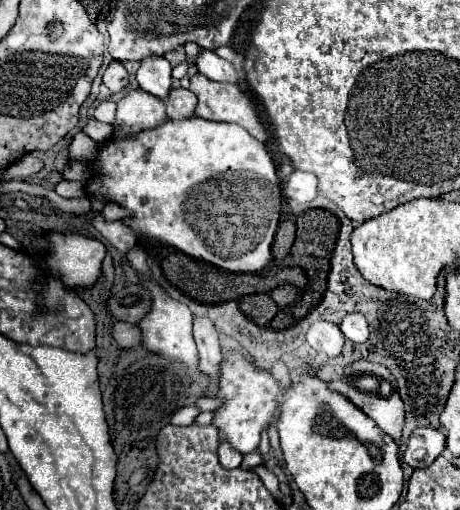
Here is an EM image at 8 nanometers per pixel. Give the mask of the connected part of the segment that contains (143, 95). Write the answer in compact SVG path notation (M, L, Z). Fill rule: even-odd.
M143 89L127 91L127 95L117 103L115 129L121 133L139 133L143 129L151 129L161 125L167 119L165 101L153 97Z

